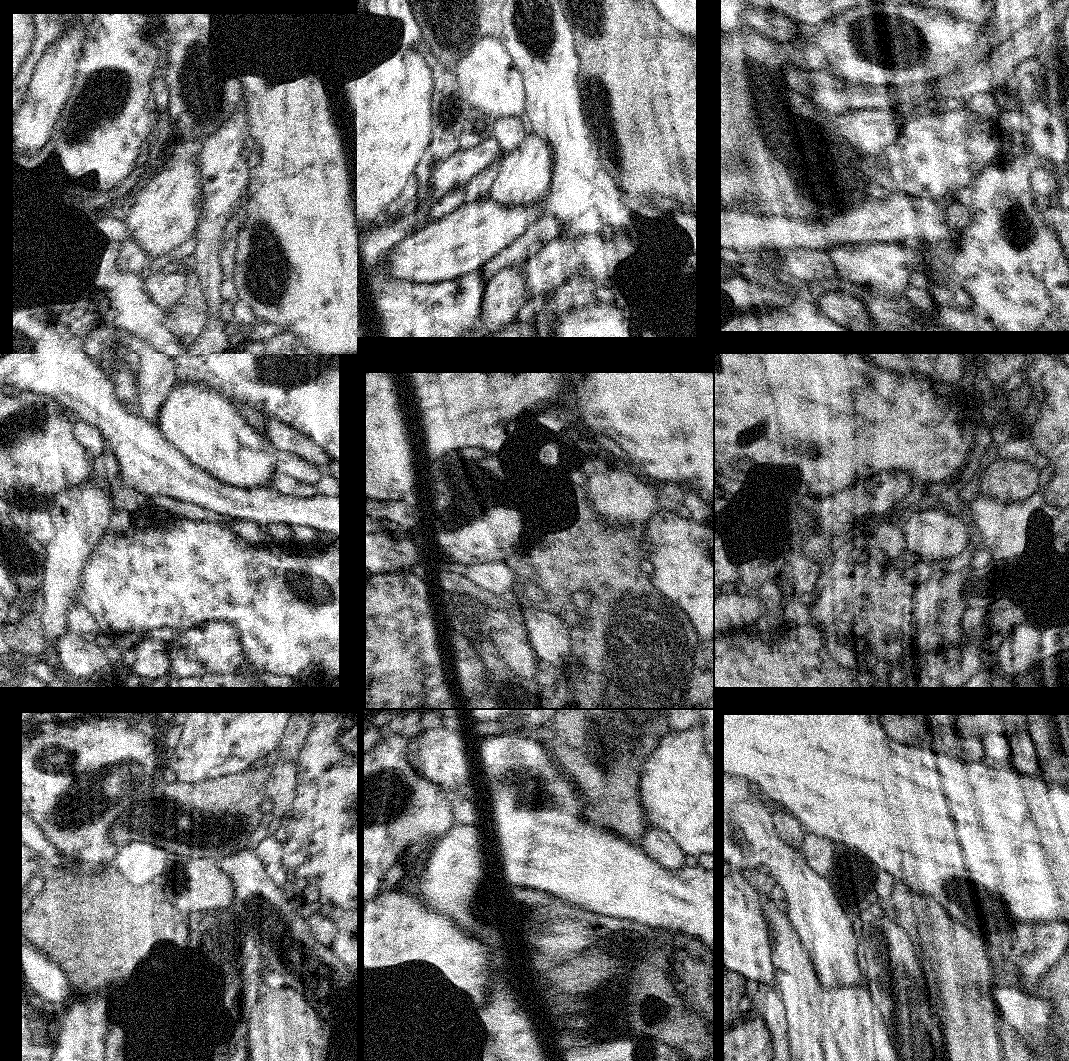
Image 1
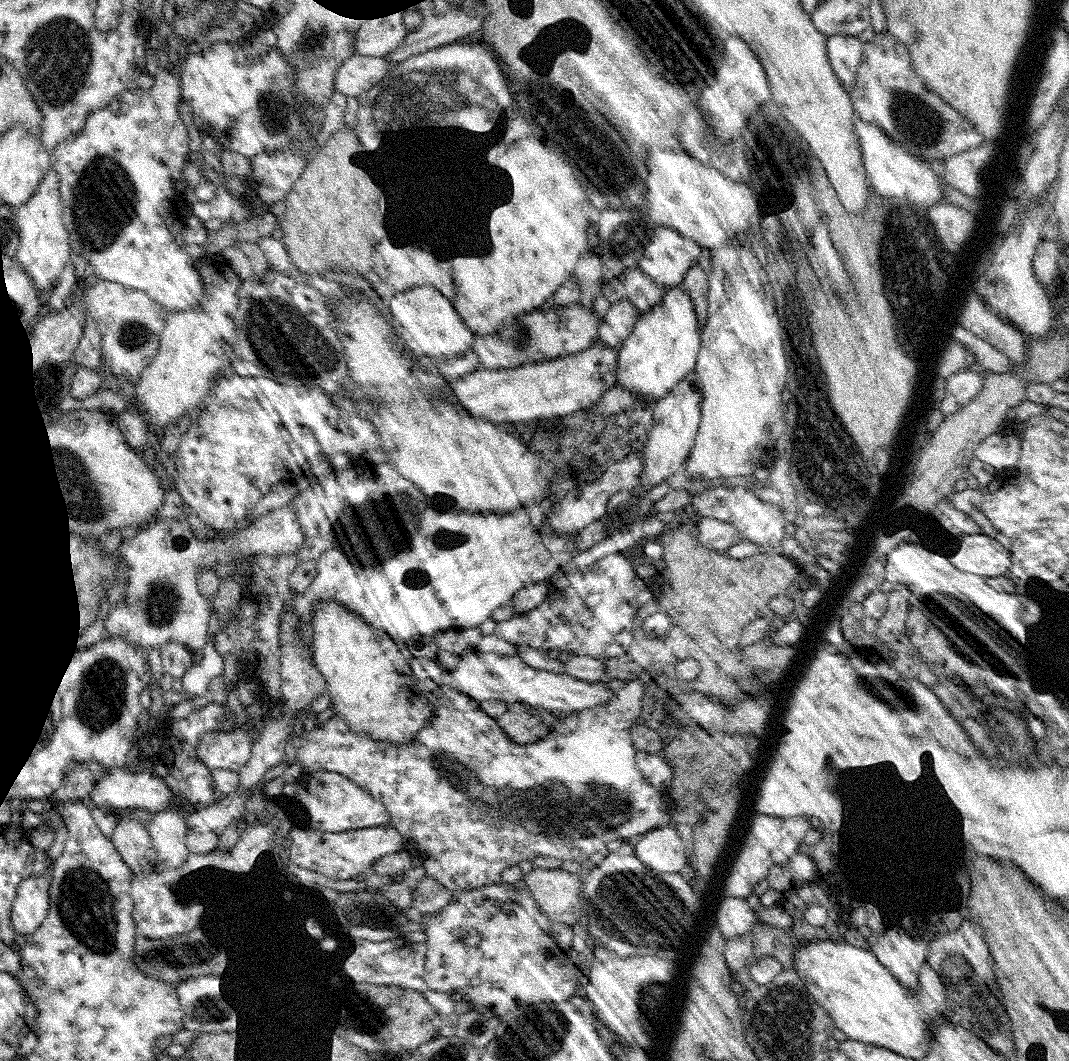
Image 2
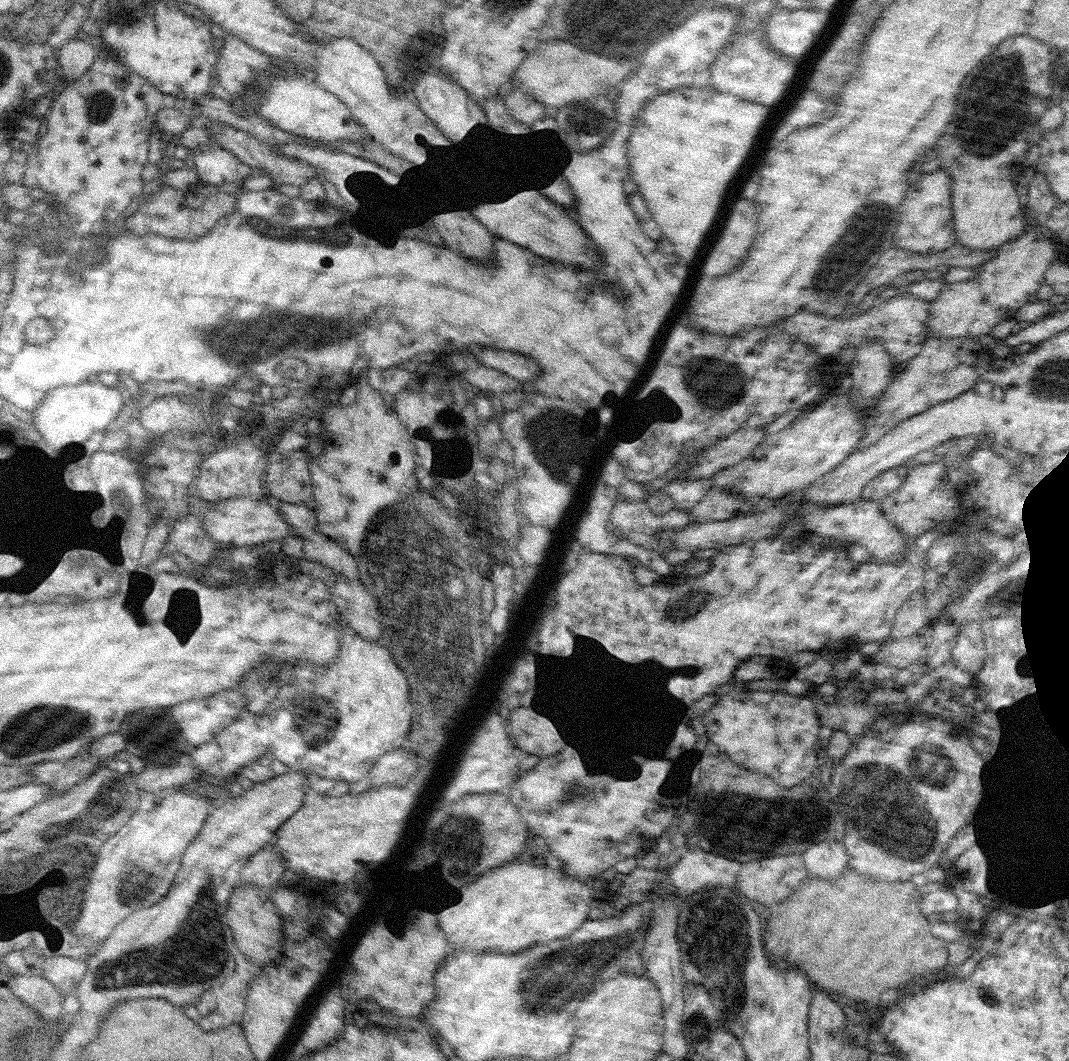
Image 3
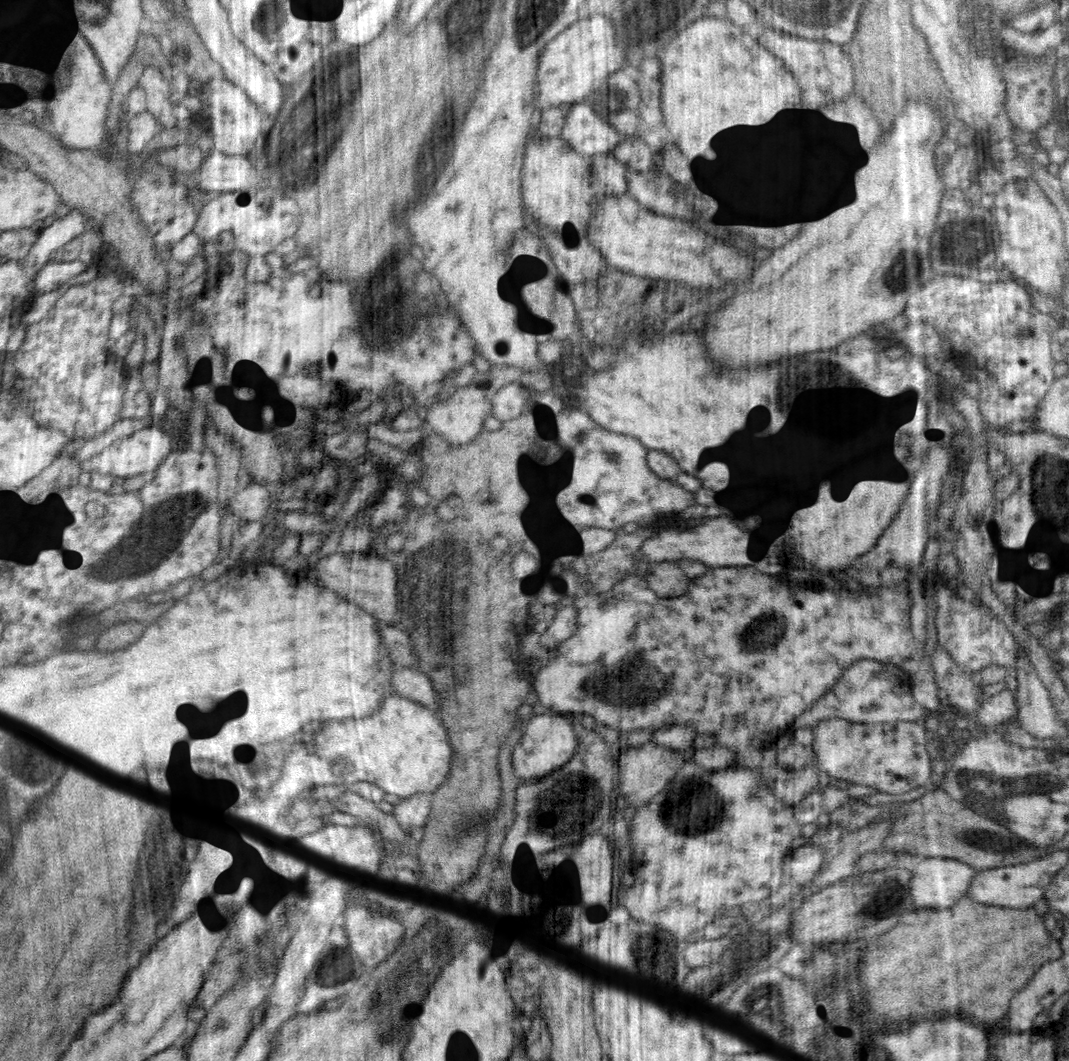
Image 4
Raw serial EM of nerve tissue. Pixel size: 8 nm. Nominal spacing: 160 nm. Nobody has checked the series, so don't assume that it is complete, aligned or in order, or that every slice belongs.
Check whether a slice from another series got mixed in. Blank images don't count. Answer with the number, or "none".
none

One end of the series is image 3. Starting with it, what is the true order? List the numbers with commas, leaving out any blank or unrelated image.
3, 1, 4, 2

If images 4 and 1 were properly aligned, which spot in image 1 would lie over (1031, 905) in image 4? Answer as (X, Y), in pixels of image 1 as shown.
(60, 888)

